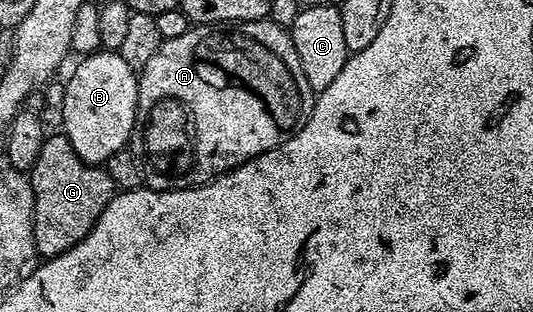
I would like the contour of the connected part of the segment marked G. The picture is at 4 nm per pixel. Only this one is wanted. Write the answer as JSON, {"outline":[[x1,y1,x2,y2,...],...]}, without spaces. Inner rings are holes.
{"outline":[[54,134,50,142,46,142,46,150,42,150,42,158,38,158,38,166,30,173,32,197,36,213,34,214,34,238,37,249,44,252,59,252,61,248,73,244,88,229,96,215,106,206,106,202,118,191,116,179,107,163,95,164,84,160,67,135]]}

